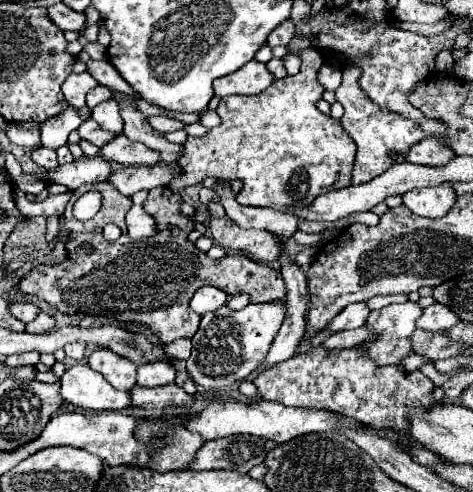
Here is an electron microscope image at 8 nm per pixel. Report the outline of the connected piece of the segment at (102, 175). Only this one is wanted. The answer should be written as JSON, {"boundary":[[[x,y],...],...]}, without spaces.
{"boundary":[[[80,158],[48,172],[48,182],[64,184],[70,190],[76,190],[80,186],[106,182],[108,174],[112,174],[112,162],[104,158]]]}

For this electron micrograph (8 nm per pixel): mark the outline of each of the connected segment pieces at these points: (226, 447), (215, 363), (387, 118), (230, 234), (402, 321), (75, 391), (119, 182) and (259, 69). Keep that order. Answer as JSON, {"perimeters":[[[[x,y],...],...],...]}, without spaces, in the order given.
{"perimeters":[[[[232,436],[232,438],[216,438],[216,440],[208,440],[200,450],[198,450],[198,454],[196,454],[196,460],[194,460],[194,464],[190,466],[192,470],[238,470],[240,474],[246,474],[252,466],[256,466],[256,464],[260,464],[262,460],[264,460],[264,454],[268,454],[268,450],[274,450],[276,446],[280,446],[280,444],[276,444],[276,442],[272,442],[272,440],[264,440],[264,438],[256,438],[256,436]]],[[[282,302],[248,304],[244,310],[238,312],[224,306],[222,310],[204,314],[200,328],[192,338],[192,354],[186,360],[186,370],[190,378],[198,386],[214,392],[242,382],[266,358],[270,344],[282,326],[284,314],[286,306]]],[[[344,66],[342,84],[336,90],[336,101],[344,106],[344,116],[340,118],[340,124],[350,134],[350,138],[354,142],[358,142],[358,154],[356,154],[356,162],[354,162],[354,170],[352,170],[352,184],[370,182],[372,178],[376,178],[384,170],[388,170],[392,164],[404,162],[408,156],[408,150],[416,142],[430,136],[430,134],[424,134],[424,130],[420,128],[418,122],[414,122],[410,118],[402,118],[400,114],[396,114],[388,108],[374,106],[374,102],[368,96],[364,96],[364,90],[360,88],[358,80],[360,80],[360,68]]],[[[210,218],[208,230],[212,240],[228,252],[246,252],[250,260],[270,264],[280,254],[280,240],[264,230],[244,230],[230,218]]],[[[406,302],[406,304],[390,304],[386,308],[380,310],[372,310],[368,316],[368,328],[376,334],[376,338],[368,344],[362,344],[362,348],[366,348],[368,356],[376,362],[376,364],[400,364],[400,360],[408,354],[412,354],[412,344],[410,344],[410,334],[416,330],[416,320],[420,318],[420,314],[424,312],[424,308],[418,302]]],[[[76,364],[62,376],[60,394],[66,402],[86,410],[122,410],[132,406],[130,392],[112,388],[104,376],[92,370],[88,364]]],[[[130,166],[114,172],[108,182],[112,182],[120,194],[132,196],[138,190],[152,190],[156,186],[168,186],[174,178],[182,174],[180,166]]],[[[250,60],[234,74],[218,78],[214,82],[214,92],[220,98],[230,94],[260,94],[260,90],[266,90],[272,82],[274,82],[274,74],[268,70],[268,66]]]]}

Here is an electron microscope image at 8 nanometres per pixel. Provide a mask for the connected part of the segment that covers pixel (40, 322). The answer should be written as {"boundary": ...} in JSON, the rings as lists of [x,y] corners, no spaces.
{"boundary":[[[44,312],[38,314],[38,318],[34,318],[30,324],[26,324],[26,332],[30,334],[46,334],[50,330],[54,330],[56,326],[56,320]]]}

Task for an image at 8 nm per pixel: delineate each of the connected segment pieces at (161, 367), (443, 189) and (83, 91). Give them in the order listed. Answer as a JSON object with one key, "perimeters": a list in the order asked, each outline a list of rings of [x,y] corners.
{"perimeters":[[[[154,362],[138,366],[138,384],[140,386],[166,386],[176,378],[176,370],[168,362]]],[[[440,184],[432,188],[416,188],[404,194],[402,198],[406,208],[410,208],[414,214],[424,218],[440,218],[448,214],[448,210],[452,210],[456,202],[456,194],[448,184]]],[[[82,72],[82,74],[70,74],[66,78],[66,82],[62,84],[62,92],[68,100],[70,106],[74,108],[82,108],[86,104],[86,94],[96,88],[98,82],[88,74],[88,72]]]]}

